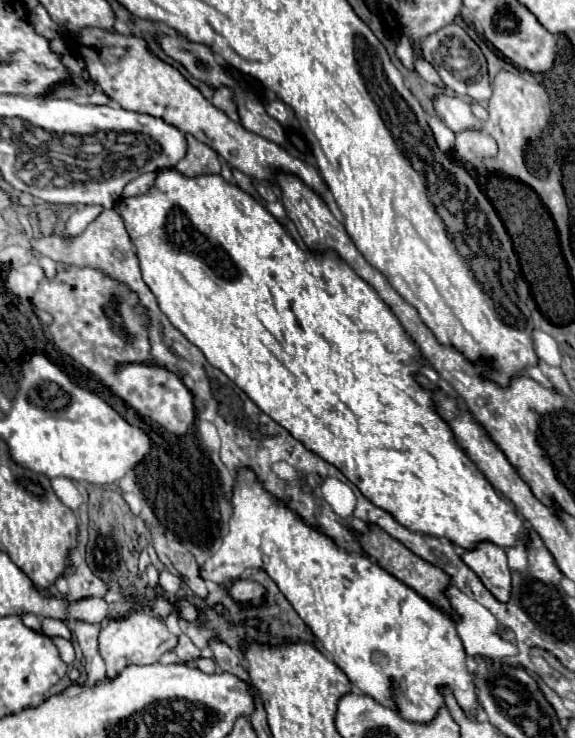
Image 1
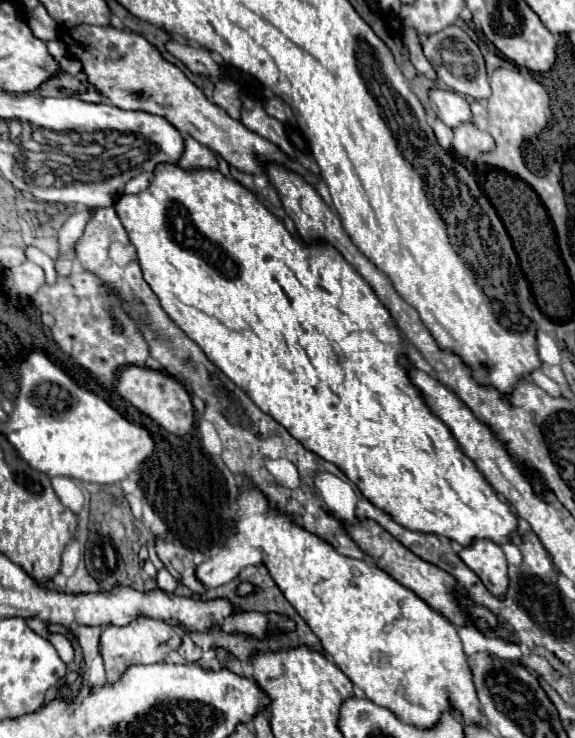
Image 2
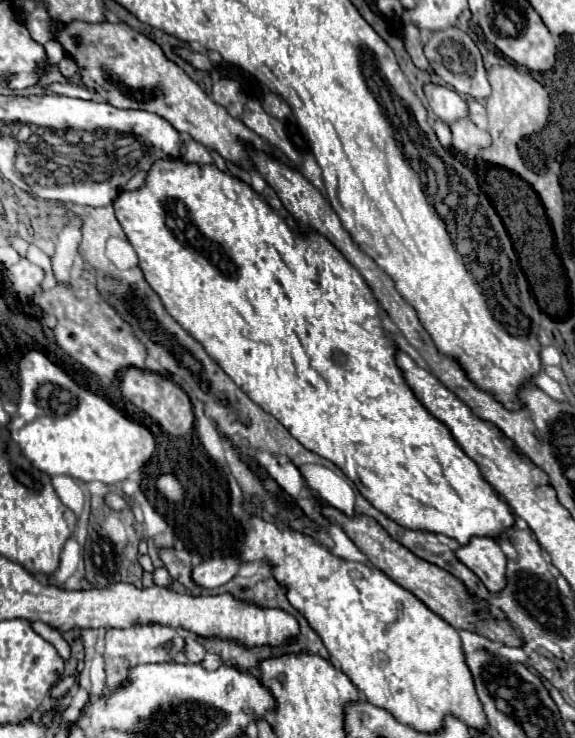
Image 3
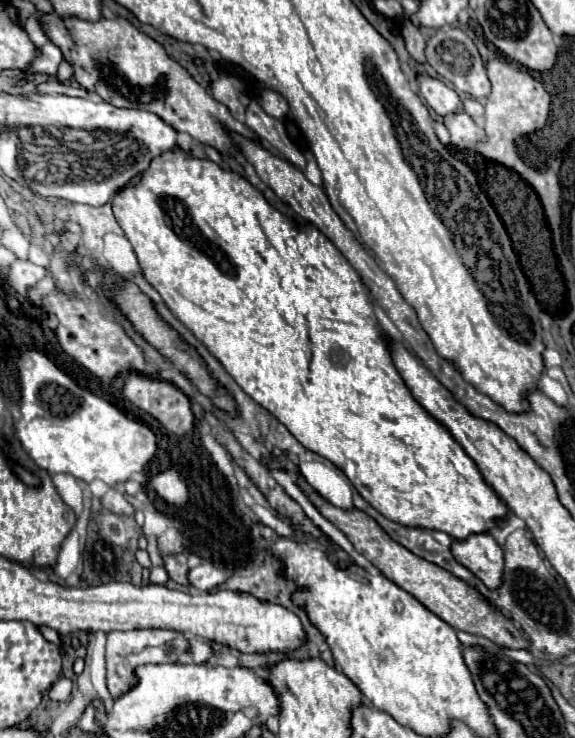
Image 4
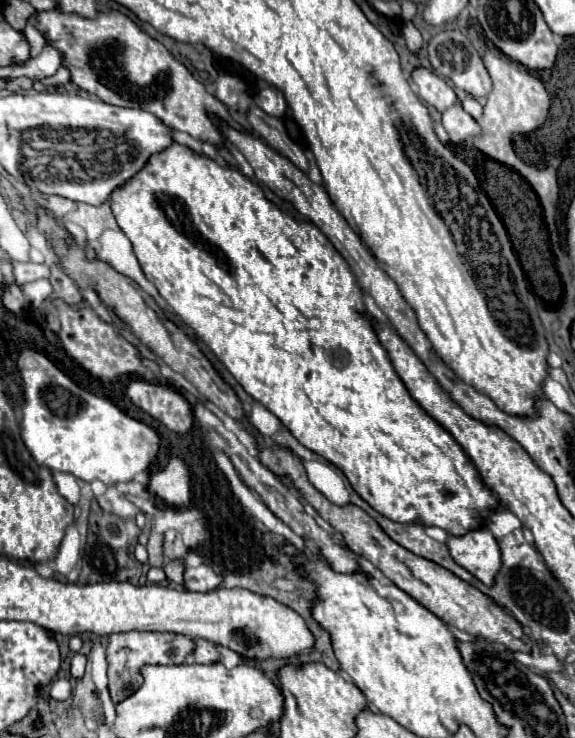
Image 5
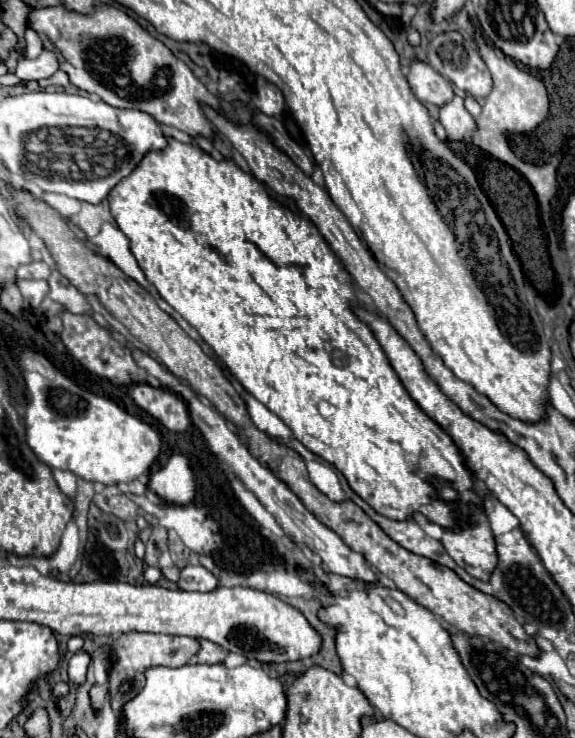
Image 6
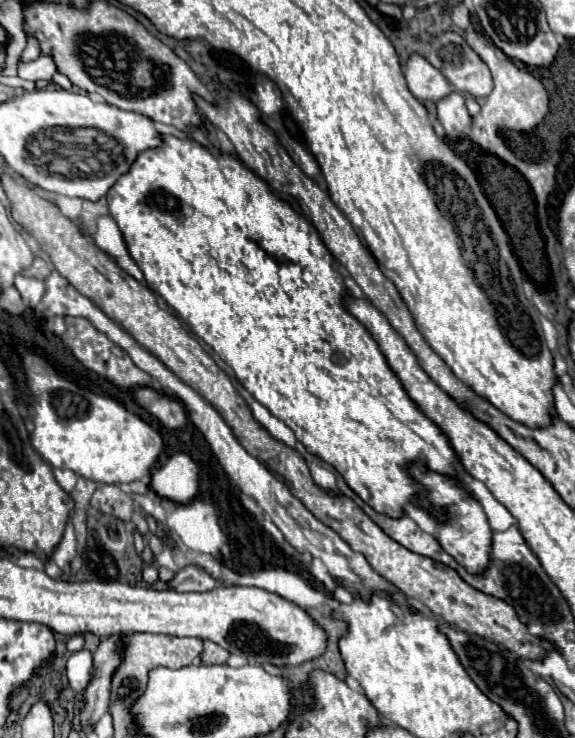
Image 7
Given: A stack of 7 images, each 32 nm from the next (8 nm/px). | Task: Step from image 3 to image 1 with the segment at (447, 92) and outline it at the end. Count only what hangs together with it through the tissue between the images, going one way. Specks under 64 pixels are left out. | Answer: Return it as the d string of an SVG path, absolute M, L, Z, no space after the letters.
M438 96L434 100L434 108L438 118L452 130L464 132L464 128L480 130L480 120L472 114L470 104L458 96Z

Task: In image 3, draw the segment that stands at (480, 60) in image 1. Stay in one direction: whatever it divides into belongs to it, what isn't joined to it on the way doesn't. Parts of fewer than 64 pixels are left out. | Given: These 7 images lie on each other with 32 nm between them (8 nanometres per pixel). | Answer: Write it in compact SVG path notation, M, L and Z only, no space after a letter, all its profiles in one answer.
M452 26L452 28L444 28L440 32L434 32L424 44L424 54L426 54L432 70L436 72L436 76L440 76L458 94L466 94L476 100L484 100L490 96L490 84L486 78L482 54L480 54L478 46L472 42L472 38L466 32L462 32L460 28Z

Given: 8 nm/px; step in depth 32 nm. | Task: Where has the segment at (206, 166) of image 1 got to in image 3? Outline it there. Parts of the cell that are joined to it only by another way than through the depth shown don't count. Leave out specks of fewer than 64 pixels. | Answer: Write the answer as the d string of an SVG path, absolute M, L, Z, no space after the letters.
M188 140L186 152L182 154L182 162L184 162L184 164L214 164L208 148L202 146L202 144L196 142L196 140Z

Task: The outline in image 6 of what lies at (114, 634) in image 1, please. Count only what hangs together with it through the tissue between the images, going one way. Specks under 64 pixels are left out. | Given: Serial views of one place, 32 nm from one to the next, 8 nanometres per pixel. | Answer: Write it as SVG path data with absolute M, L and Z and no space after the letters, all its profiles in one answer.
M128 632L112 638L110 644L110 702L120 716L120 708L124 702L134 698L144 686L144 670L148 666L184 666L198 652L198 640L186 636L168 636L168 634L150 634L150 632Z

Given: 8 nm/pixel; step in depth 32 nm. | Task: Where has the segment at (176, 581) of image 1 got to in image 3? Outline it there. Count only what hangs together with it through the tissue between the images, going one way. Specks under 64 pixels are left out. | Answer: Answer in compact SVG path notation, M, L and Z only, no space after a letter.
M156 568L154 570L154 582L156 586L162 586L162 588L172 588L172 576L168 576L168 570L166 568Z

